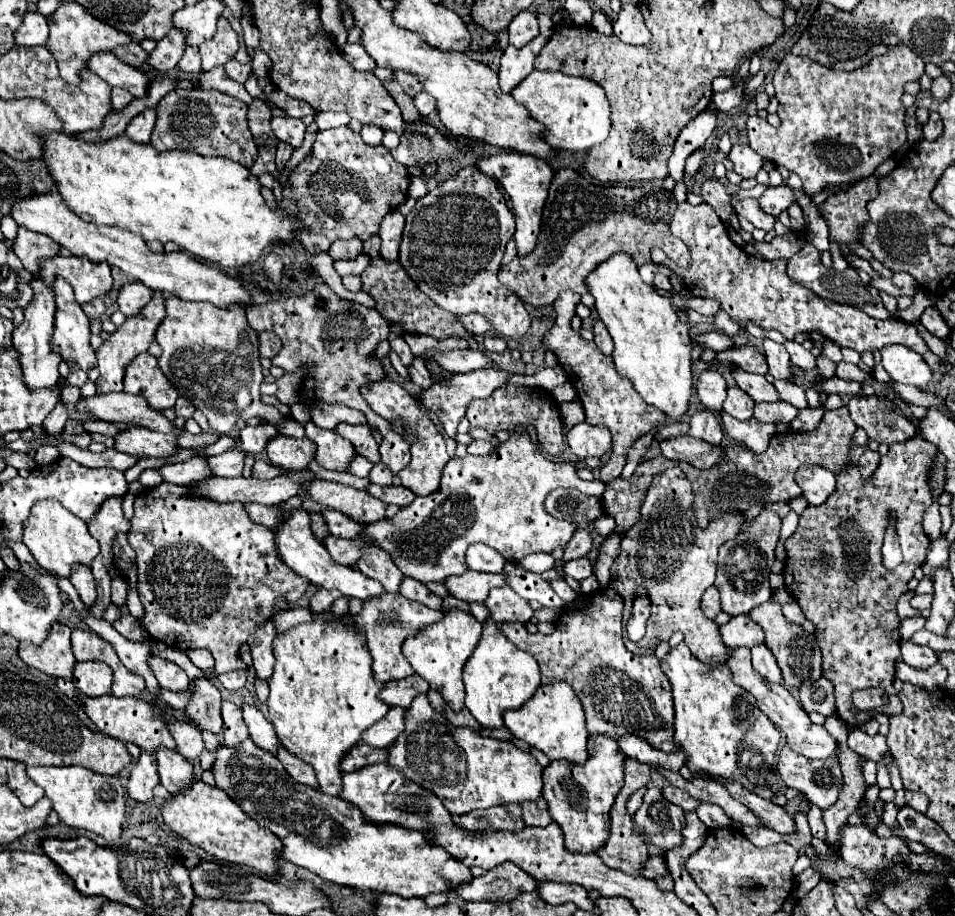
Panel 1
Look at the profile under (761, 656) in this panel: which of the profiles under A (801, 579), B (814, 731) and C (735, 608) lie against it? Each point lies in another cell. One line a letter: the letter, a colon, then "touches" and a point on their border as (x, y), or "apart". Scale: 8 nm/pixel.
A: apart
B: touches (760, 673)
C: apart

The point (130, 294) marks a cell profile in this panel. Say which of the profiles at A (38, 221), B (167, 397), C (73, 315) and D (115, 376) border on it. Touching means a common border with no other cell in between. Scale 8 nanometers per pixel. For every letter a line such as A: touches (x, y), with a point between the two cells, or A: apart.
A: touches (144, 284)
B: apart
C: apart
D: touches (143, 307)

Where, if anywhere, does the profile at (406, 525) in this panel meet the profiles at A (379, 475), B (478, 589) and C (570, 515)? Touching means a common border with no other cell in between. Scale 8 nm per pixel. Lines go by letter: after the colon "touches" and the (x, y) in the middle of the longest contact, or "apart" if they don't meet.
A: apart
B: touches (454, 574)
C: touches (571, 489)

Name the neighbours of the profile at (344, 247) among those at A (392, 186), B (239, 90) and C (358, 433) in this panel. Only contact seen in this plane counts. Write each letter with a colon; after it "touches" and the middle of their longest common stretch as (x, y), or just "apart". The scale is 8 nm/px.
A: touches (346, 239)
B: apart
C: apart

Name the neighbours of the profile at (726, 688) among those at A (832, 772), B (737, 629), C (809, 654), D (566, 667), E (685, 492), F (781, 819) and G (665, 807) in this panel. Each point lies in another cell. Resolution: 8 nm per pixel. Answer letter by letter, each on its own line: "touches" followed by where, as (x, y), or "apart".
A: touches (774, 765)
B: apart
C: apart
D: touches (673, 703)
E: touches (699, 659)
F: touches (747, 788)
G: apart

